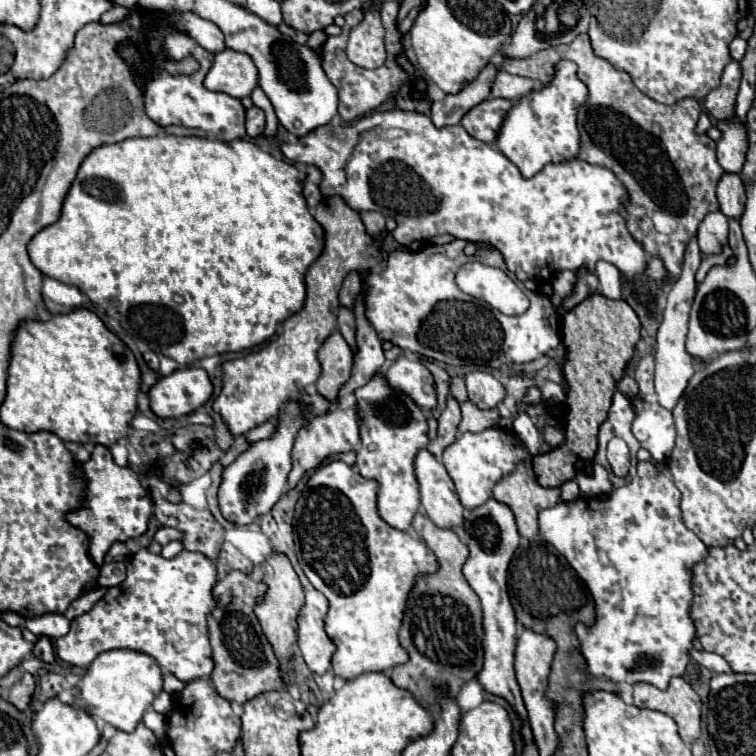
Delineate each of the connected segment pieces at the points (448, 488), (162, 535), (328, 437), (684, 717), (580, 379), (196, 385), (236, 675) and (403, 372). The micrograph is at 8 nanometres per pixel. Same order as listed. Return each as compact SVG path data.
M420 450L416 456L416 478L428 518L438 528L452 530L460 526L464 522L464 506L458 500L454 482L444 464L438 462L428 450Z
M160 528L160 530L156 532L154 540L164 546L164 544L168 544L170 540L182 540L182 532L176 530L176 528Z
M356 406L342 410L342 408L330 408L328 414L324 416L314 416L296 436L294 440L294 448L292 448L292 460L294 466L288 474L288 488L292 490L304 476L304 472L318 468L324 460L328 460L334 454L342 454L342 452L350 452L356 448L356 444L360 442L360 434L358 434L358 416L356 416Z
M672 678L668 690L658 690L652 684L634 684L634 706L650 708L668 714L678 724L680 738L692 744L702 732L702 702L684 678Z
M592 294L564 316L562 338L568 348L564 376L570 384L564 426L566 442L546 454L534 456L534 474L542 486L562 486L564 482L574 480L574 462L578 458L586 462L586 472L590 472L590 460L598 448L598 428L608 416L616 382L622 378L624 368L634 354L634 346L640 340L640 320L624 300L608 300L606 296Z
M190 366L160 378L150 390L150 406L160 418L180 418L204 406L212 392L206 370Z
M232 570L224 580L214 586L214 596L218 598L218 604L208 614L212 658L216 662L212 682L218 694L222 694L222 698L230 702L234 700L238 704L244 704L262 692L282 690L278 660L272 646L258 630L256 616L252 612L264 594L266 584L262 580L254 580L250 574L244 574L240 570Z
M400 356L388 370L386 380L396 390L410 394L418 406L432 410L436 408L436 388L430 370L422 362L412 362L406 356Z

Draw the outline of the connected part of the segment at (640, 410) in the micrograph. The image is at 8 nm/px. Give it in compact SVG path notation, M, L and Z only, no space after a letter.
M642 398L634 400L634 410L636 410L636 420L632 424L632 432L646 448L654 460L662 462L670 456L674 448L674 422L670 410L662 410L658 402L648 402Z

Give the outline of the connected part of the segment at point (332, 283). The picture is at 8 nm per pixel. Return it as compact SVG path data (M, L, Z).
M342 196L322 198L320 204L312 208L312 216L326 230L326 244L324 244L324 252L320 254L320 258L306 272L306 304L304 304L304 308L300 312L292 314L288 320L284 320L282 334L278 338L274 338L266 348L260 348L258 352L252 352L244 358L230 360L224 364L224 388L222 388L222 394L214 400L214 410L224 418L224 422L228 424L228 428L234 436L244 434L244 432L264 424L270 416L278 414L282 402L286 402L286 398L290 398L290 394L306 390L308 386L312 386L318 380L318 376L320 376L318 348L336 330L336 314L340 308L338 292L340 292L344 276L352 270L366 272L366 270L378 266L378 262L382 260L380 250L374 246L374 238L366 232L362 220L360 220L360 214L356 210L352 210L344 202Z

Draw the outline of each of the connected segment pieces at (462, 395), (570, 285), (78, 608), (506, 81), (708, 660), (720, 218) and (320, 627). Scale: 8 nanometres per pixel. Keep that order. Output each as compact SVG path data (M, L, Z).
M454 376L452 378L452 396L462 404L462 402L466 402L468 400L468 396L466 396L466 386L464 386L464 382L462 382L462 378L458 378L458 376Z
M564 270L562 274L558 274L556 280L554 280L554 284L552 284L552 296L550 296L550 300L554 302L554 306L560 308L562 302L572 296L574 286L576 286L576 274L574 272Z
M96 588L96 590L90 590L88 594L84 594L84 596L76 598L76 600L68 606L68 610L66 610L66 614L64 614L64 616L66 616L68 620L74 620L76 616L90 612L90 610L92 610L92 606L94 606L94 602L96 602L104 592L106 592L106 588Z
M500 72L496 76L496 80L494 80L492 96L518 100L518 98L530 94L532 90L534 90L534 80L522 78L522 76L514 76L514 74L508 74L508 72Z
M690 650L690 656L700 666L704 666L704 668L708 668L712 672L732 672L728 662L718 654L712 654L712 652L706 652L706 650Z
M720 210L708 214L702 220L702 224L698 226L696 240L698 240L700 252L704 256L720 254L728 242L728 220L726 220L726 216Z
M304 578L306 604L298 616L298 646L314 674L324 674L330 670L332 654L336 652L334 642L324 632L324 616L328 612L328 600Z

